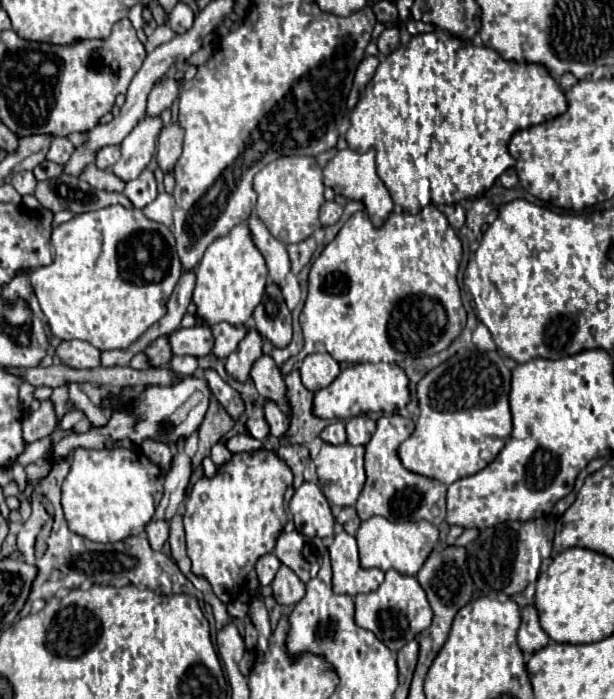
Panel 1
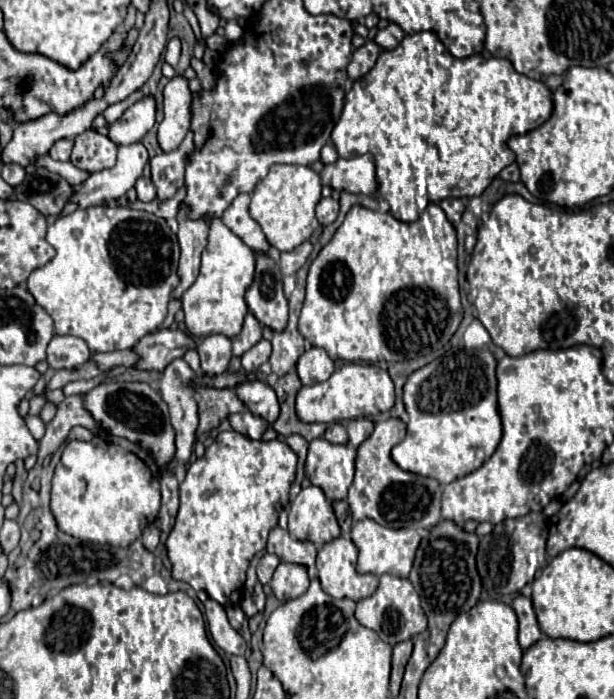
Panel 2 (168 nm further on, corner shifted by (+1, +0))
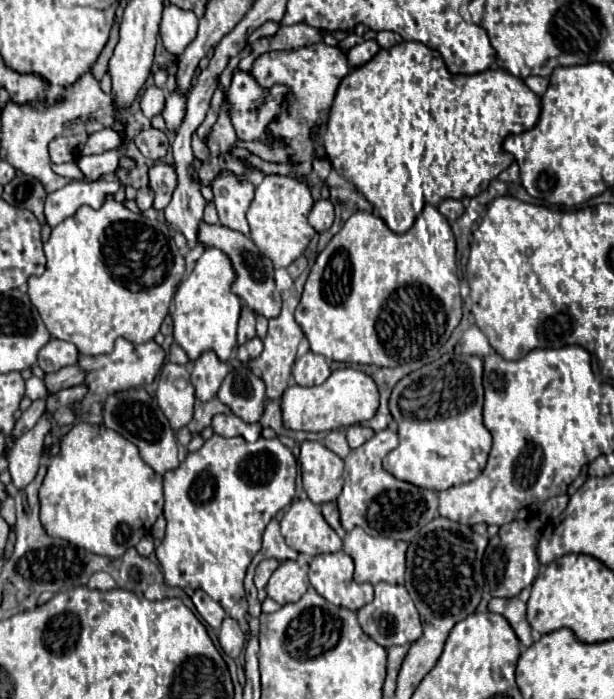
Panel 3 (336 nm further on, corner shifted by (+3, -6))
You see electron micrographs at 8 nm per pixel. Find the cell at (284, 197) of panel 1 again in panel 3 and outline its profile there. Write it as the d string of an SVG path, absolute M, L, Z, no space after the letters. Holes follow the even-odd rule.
M266 175L264 181L256 187L256 195L246 213L246 219L250 223L252 241L274 263L274 269L288 267L292 261L296 261L314 237L316 231L308 223L312 205L314 201L310 195L310 187L294 177Z

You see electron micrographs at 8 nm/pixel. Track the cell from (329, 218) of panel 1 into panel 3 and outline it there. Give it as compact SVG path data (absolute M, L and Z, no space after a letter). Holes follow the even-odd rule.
M324 199L316 201L314 207L312 207L312 211L310 211L310 215L308 215L308 221L310 221L310 225L312 225L318 233L330 229L330 225L332 225L332 221L334 221L334 207L332 207L332 203L330 203L328 199L326 199L326 201L324 201Z

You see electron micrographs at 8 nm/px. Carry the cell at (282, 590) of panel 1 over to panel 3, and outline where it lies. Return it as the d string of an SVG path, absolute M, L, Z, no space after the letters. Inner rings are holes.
M282 561L272 573L266 593L280 605L298 601L308 589L308 563L304 561Z

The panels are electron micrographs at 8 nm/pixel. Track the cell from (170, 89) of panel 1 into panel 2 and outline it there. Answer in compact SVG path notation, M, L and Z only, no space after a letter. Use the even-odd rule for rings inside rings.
M146 95L138 103L126 109L126 113L110 127L110 139L114 143L134 143L140 141L156 123L156 99L154 95Z

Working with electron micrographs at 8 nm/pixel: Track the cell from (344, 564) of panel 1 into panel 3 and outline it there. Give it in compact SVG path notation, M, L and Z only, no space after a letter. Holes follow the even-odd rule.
M344 551L316 555L310 561L310 585L332 605L358 611L374 599L370 583L356 583L352 579L354 561Z

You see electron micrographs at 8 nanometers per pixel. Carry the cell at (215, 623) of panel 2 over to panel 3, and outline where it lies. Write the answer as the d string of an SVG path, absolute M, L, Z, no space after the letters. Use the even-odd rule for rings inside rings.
M196 589L194 595L192 595L192 603L194 603L196 611L202 615L202 619L208 625L212 625L214 629L220 627L220 621L226 617L226 613L224 613L224 609L212 597L208 597L202 589Z

